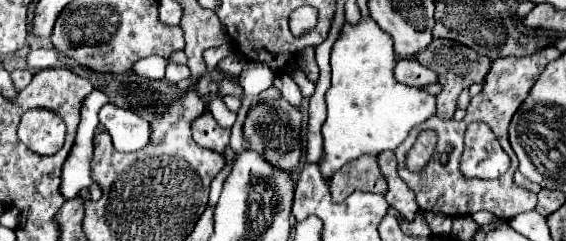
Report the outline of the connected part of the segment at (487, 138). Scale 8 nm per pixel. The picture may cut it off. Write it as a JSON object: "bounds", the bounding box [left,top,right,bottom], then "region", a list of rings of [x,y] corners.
{"bounds":[461,122,509,178],"region":[[[471,122],[465,130],[461,170],[471,178],[497,178],[509,168],[509,156],[483,122]]]}

